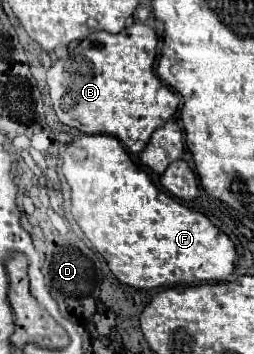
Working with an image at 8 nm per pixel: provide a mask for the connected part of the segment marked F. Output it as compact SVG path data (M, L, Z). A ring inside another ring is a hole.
M97 134L97 136L81 136L81 138L77 138L75 142L71 142L71 144L67 146L67 150L65 150L65 154L63 154L63 174L65 174L65 178L67 178L69 186L71 186L71 192L73 192L73 194L71 194L71 200L73 200L73 204L71 204L71 212L73 212L75 222L79 224L79 228L83 230L83 234L89 238L89 242L91 242L91 244L93 244L93 246L99 250L99 254L101 254L105 260L107 260L107 264L109 264L111 272L117 276L117 280L119 280L119 282L129 284L129 286L133 286L133 288L151 290L151 288L175 286L175 284L223 282L223 280L227 280L227 278L233 274L233 270L235 270L237 250L235 250L235 246L233 246L231 238L229 238L225 232L221 232L217 226L213 226L205 214L201 214L201 212L197 212L197 210L191 210L191 208L183 206L181 202L177 202L175 198L171 198L167 192L159 190L159 188L157 188L157 186L151 182L151 176L149 176L149 174L147 174L147 172L145 172L141 166L137 166L137 164L135 164L135 162L129 158L129 154L125 152L123 144L121 144L117 138L107 136L107 134Z

